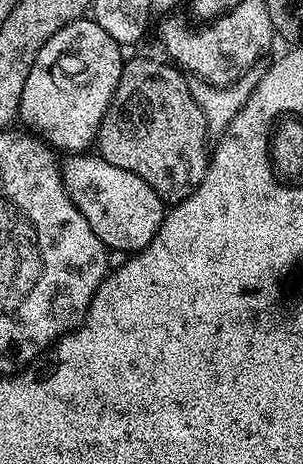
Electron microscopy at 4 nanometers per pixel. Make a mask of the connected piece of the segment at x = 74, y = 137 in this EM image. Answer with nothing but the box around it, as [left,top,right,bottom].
[19,16,123,152]

